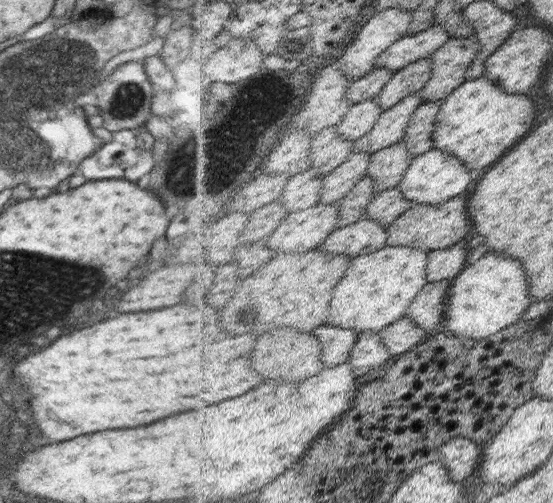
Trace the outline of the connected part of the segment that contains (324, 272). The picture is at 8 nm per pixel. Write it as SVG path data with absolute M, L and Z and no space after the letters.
M323 245L311 252L288 252L277 255L269 264L247 278L229 308L223 310L223 328L227 332L265 334L271 328L297 328L299 332L313 332L328 322L335 289L345 278L353 258L348 254L332 254Z

